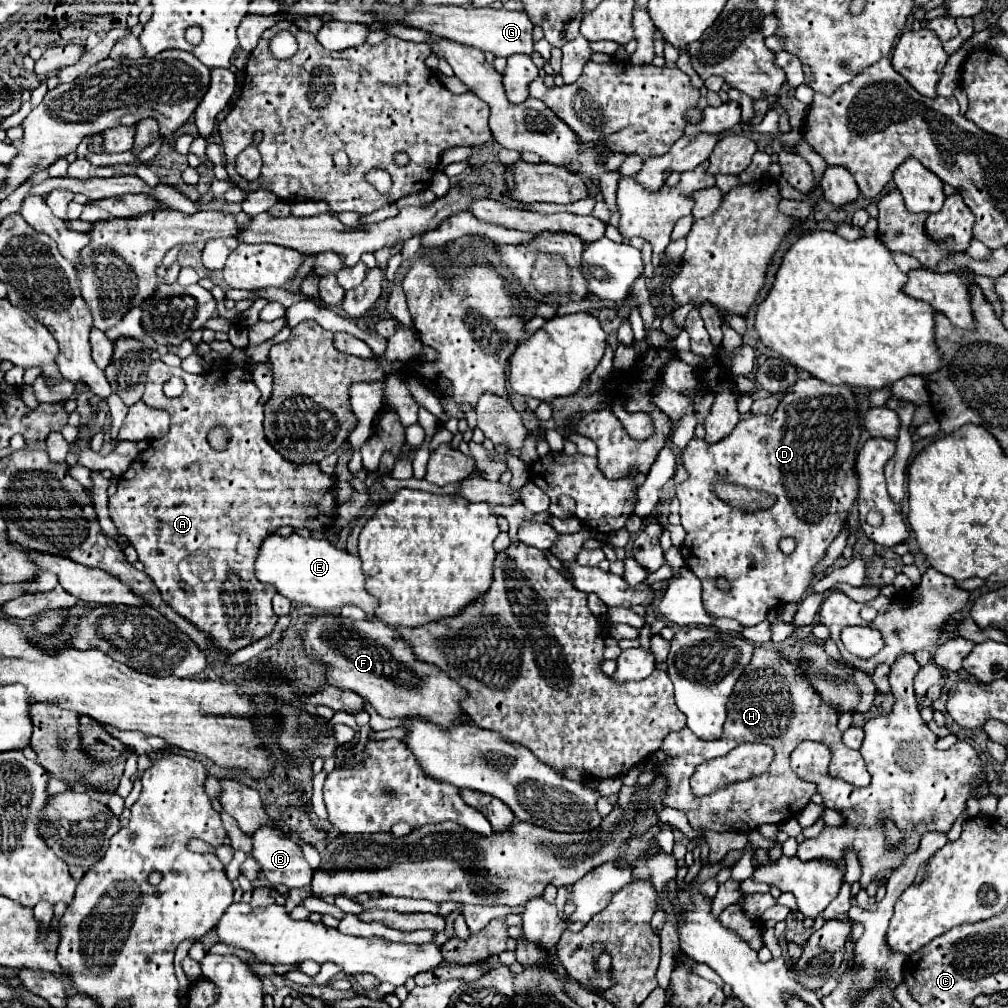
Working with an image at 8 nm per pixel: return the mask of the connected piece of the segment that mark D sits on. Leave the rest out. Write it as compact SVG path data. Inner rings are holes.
M810 375L808 379L794 383L774 415L752 415L742 419L736 429L718 443L706 443L704 439L694 437L686 445L682 461L688 479L676 485L682 527L686 529L686 541L680 551L686 565L702 581L702 601L708 615L714 619L730 617L744 627L752 627L762 623L772 607L800 601L804 591L812 585L814 567L824 559L826 549L844 529L850 509L856 505L860 493L856 473L856 447L860 435L862 425L858 415L858 395L854 389L850 385L830 385ZM718 481L776 495L776 503L756 511L732 507L714 493L714 483ZM784 537L796 539L796 549L790 555L784 555L778 547ZM716 577L726 577L730 581L728 593L716 589Z

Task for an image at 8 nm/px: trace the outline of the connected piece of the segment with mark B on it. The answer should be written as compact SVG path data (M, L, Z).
M262 825L260 829L256 829L252 833L252 857L258 861L260 871L266 875L266 879L272 885L286 885L286 887L304 887L310 885L312 881L312 867L308 865L308 861L302 855L302 849L296 845L294 839L290 839L280 827L276 825Z

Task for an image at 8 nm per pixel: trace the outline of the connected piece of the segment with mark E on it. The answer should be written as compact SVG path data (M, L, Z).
M276 533L268 535L256 559L256 577L264 583L274 585L276 591L290 601L310 605L324 613L342 609L344 605L356 605L366 615L374 615L378 609L378 599L364 589L360 557L338 549L326 539L304 539L298 533L290 537L280 537Z

